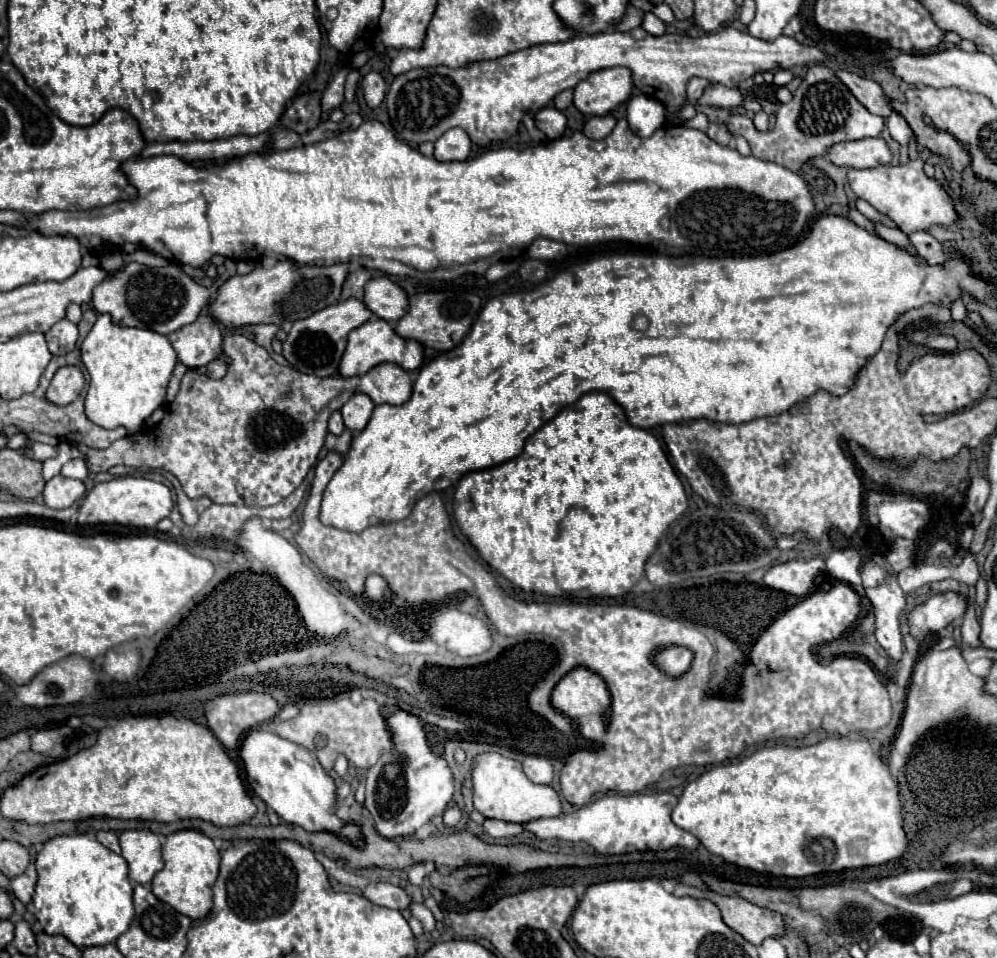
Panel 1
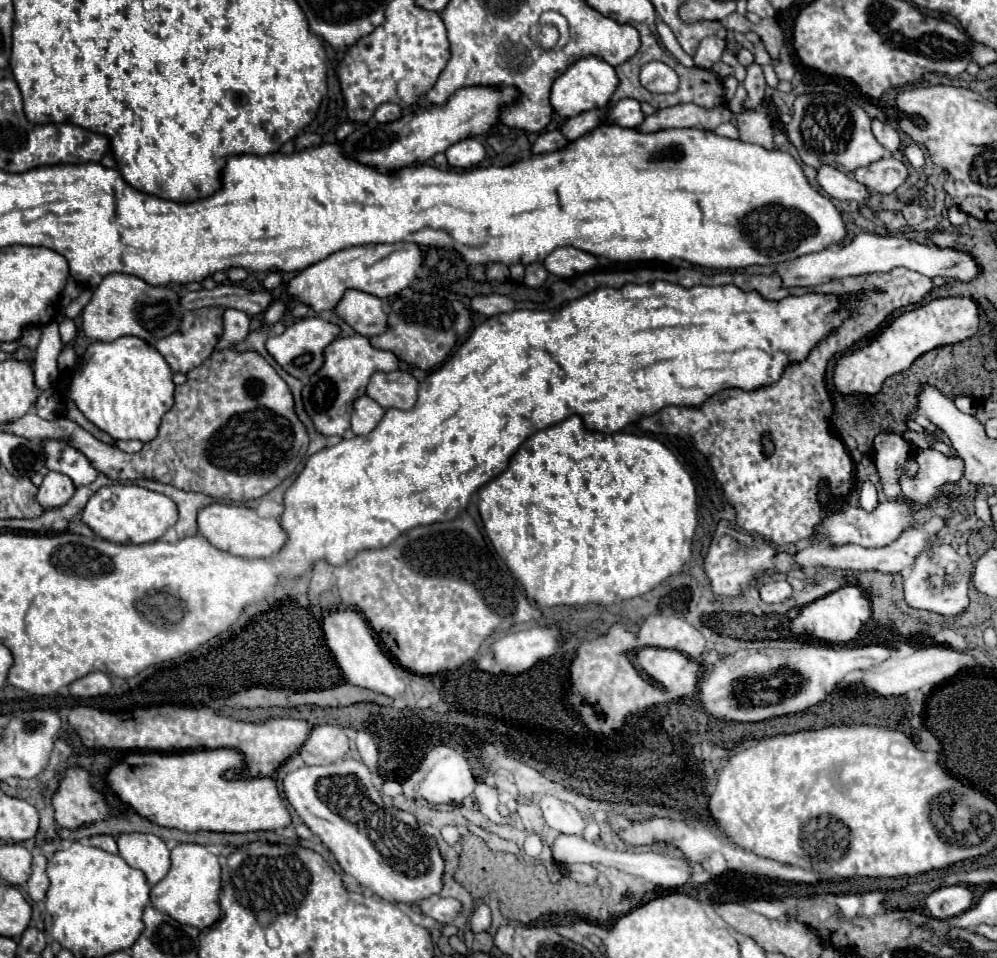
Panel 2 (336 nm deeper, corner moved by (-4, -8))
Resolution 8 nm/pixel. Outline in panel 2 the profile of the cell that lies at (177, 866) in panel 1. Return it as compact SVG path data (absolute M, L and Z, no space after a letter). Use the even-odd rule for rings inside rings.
M178 844L172 850L170 860L172 860L170 872L156 886L152 886L152 892L150 892L152 906L160 912L166 912L180 924L188 924L200 930L212 926L220 916L220 904L218 904L220 862L218 862L218 856L200 844Z

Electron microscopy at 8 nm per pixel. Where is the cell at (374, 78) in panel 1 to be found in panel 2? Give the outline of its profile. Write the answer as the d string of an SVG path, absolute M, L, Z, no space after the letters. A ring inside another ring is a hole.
M390 102L380 104L376 108L376 112L374 112L374 118L378 122L394 122L394 120L400 118L400 106L398 104L390 104Z

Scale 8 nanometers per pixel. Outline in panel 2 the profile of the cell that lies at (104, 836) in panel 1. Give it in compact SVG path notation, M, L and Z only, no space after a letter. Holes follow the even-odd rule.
M92 836L90 838L90 844L96 846L96 848L102 848L110 854L118 854L118 848L116 848L116 840L112 836Z

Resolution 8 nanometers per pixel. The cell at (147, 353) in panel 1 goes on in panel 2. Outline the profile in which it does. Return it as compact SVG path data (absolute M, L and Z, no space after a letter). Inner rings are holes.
M142 338L92 342L84 352L82 366L72 376L68 396L92 424L112 438L150 442L158 434L162 416L174 404L172 370L162 354Z

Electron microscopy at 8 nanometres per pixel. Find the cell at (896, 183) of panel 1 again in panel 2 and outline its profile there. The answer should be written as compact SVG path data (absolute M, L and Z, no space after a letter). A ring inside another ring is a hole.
M822 166L818 168L818 176L816 176L818 184L822 186L822 190L836 200L856 200L856 202L864 202L870 198L870 190L856 182L854 178L850 178L848 174L832 168L832 166Z

